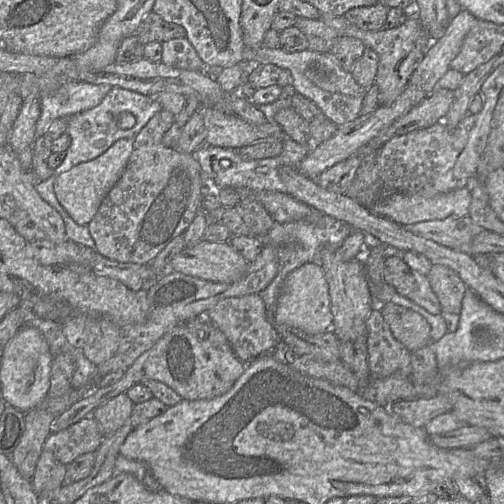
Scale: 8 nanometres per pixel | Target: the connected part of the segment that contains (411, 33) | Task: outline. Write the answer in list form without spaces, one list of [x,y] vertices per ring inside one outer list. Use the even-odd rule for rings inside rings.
[[[410,10],[406,21],[401,26],[376,31],[360,29],[347,21],[344,16],[321,14],[319,19],[335,30],[339,37],[356,38],[377,53],[379,64],[375,83],[379,89],[379,105],[391,105],[404,91],[410,76],[422,57],[421,36],[423,29],[415,12]]]

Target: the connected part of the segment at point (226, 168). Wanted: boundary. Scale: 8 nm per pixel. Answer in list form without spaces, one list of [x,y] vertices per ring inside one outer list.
[[[285,138],[283,141],[283,151],[278,156],[273,158],[246,160],[238,153],[238,149],[221,148],[204,143],[193,153],[195,159],[201,166],[202,196],[204,194],[218,194],[221,189],[228,187],[240,190],[267,190],[287,193],[286,187],[279,174],[280,168],[288,166],[298,170],[301,161],[309,154],[311,149],[312,145],[302,145],[294,142],[290,138]]]

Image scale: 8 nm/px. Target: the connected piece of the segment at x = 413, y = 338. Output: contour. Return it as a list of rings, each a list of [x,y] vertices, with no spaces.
[[[385,303],[380,305],[380,311],[394,338],[411,352],[430,344],[431,327],[428,321],[413,309]]]

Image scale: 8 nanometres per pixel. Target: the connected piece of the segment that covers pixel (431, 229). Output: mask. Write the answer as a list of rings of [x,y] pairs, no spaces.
[[[469,215],[421,221],[404,225],[403,228],[454,250],[460,250],[484,230]]]

